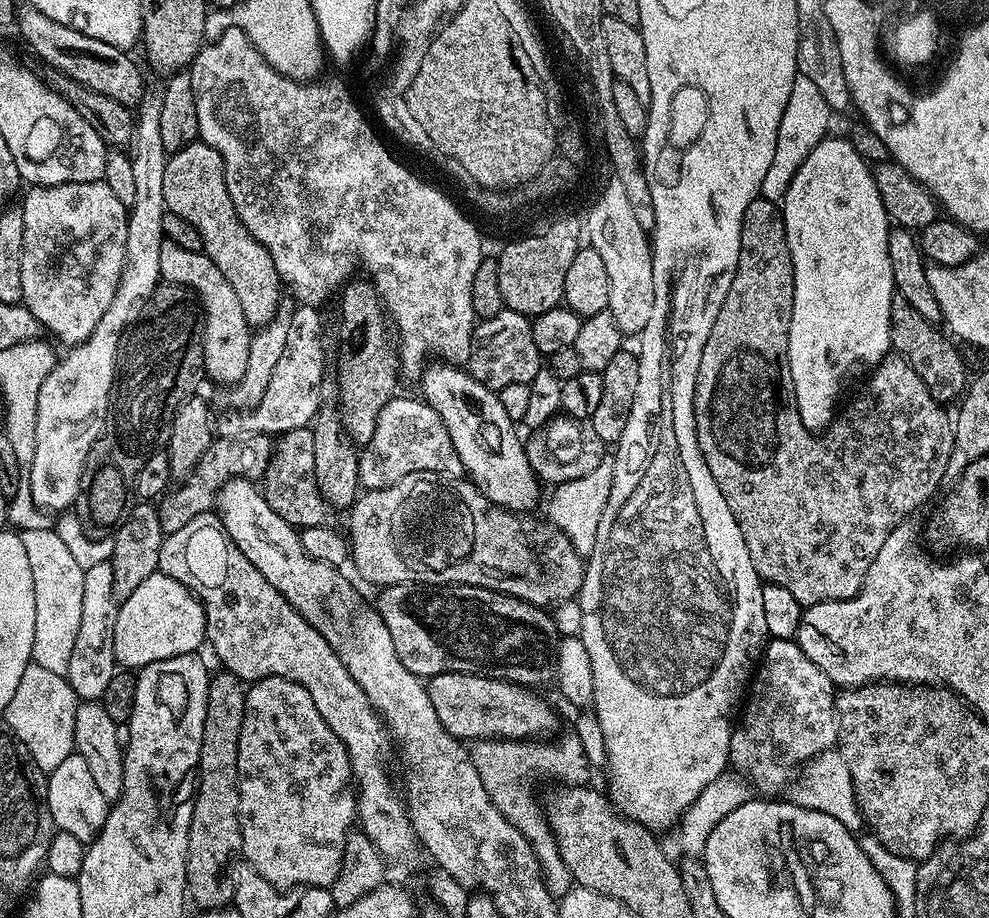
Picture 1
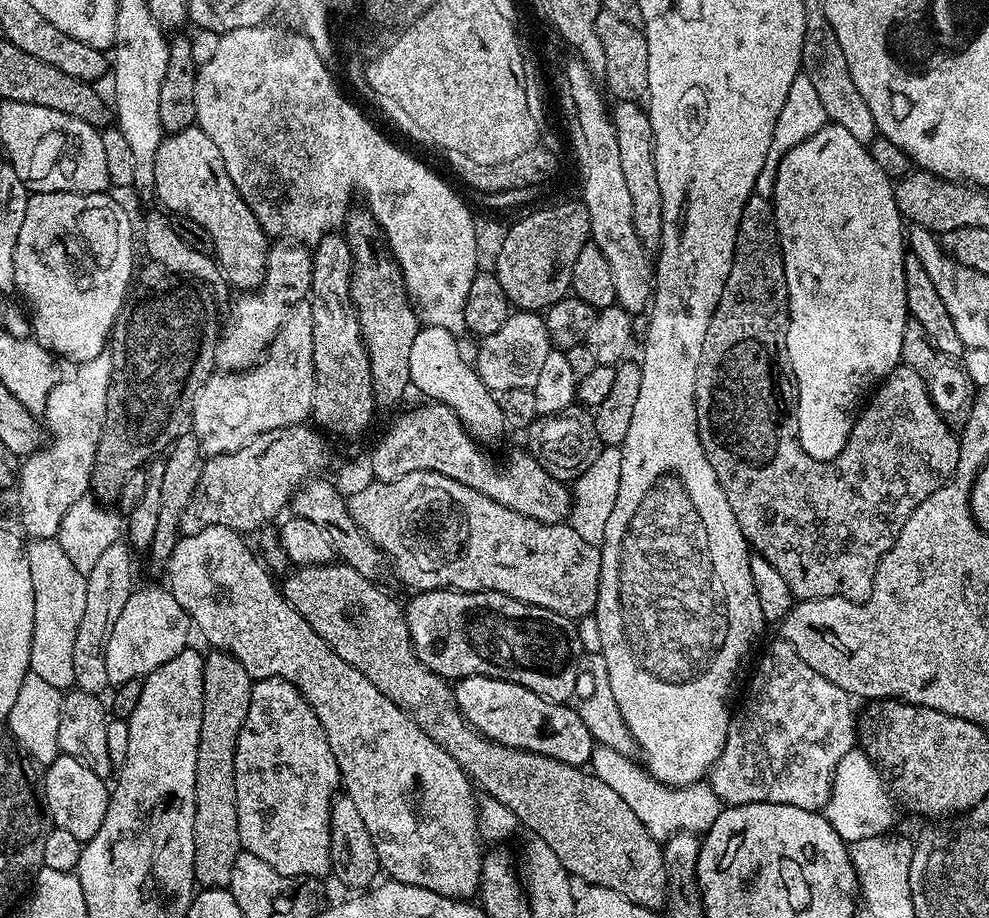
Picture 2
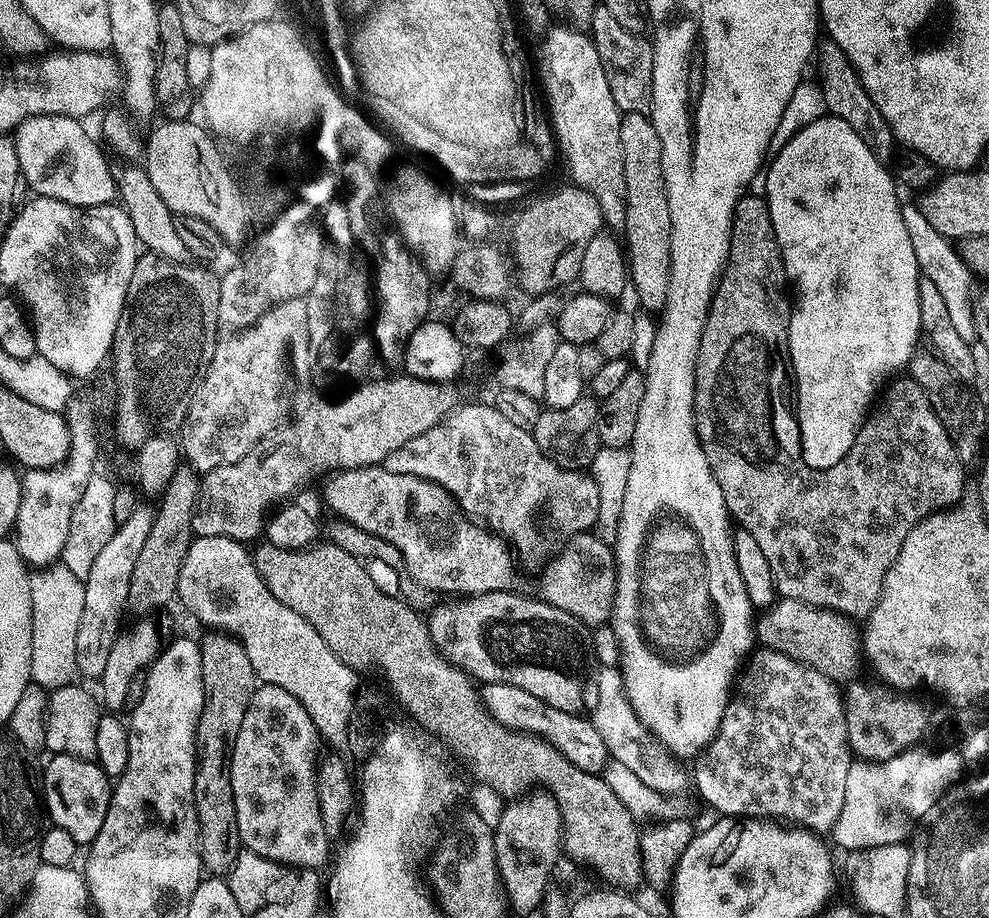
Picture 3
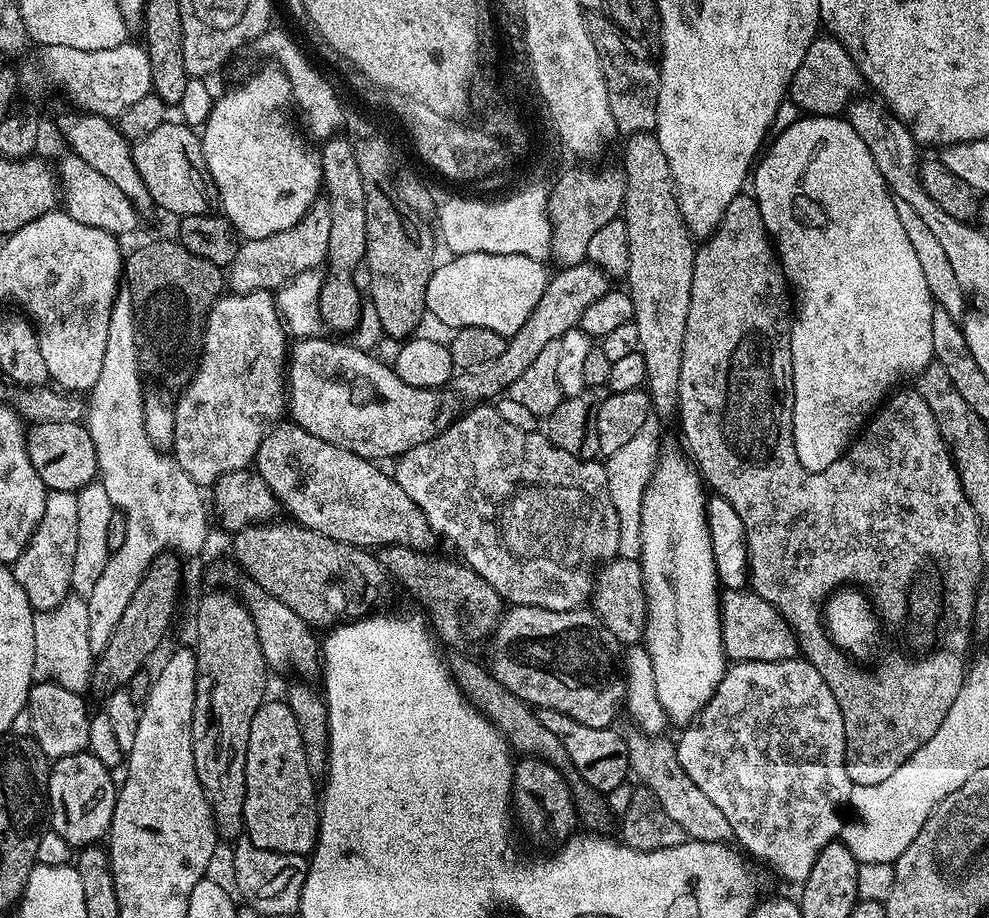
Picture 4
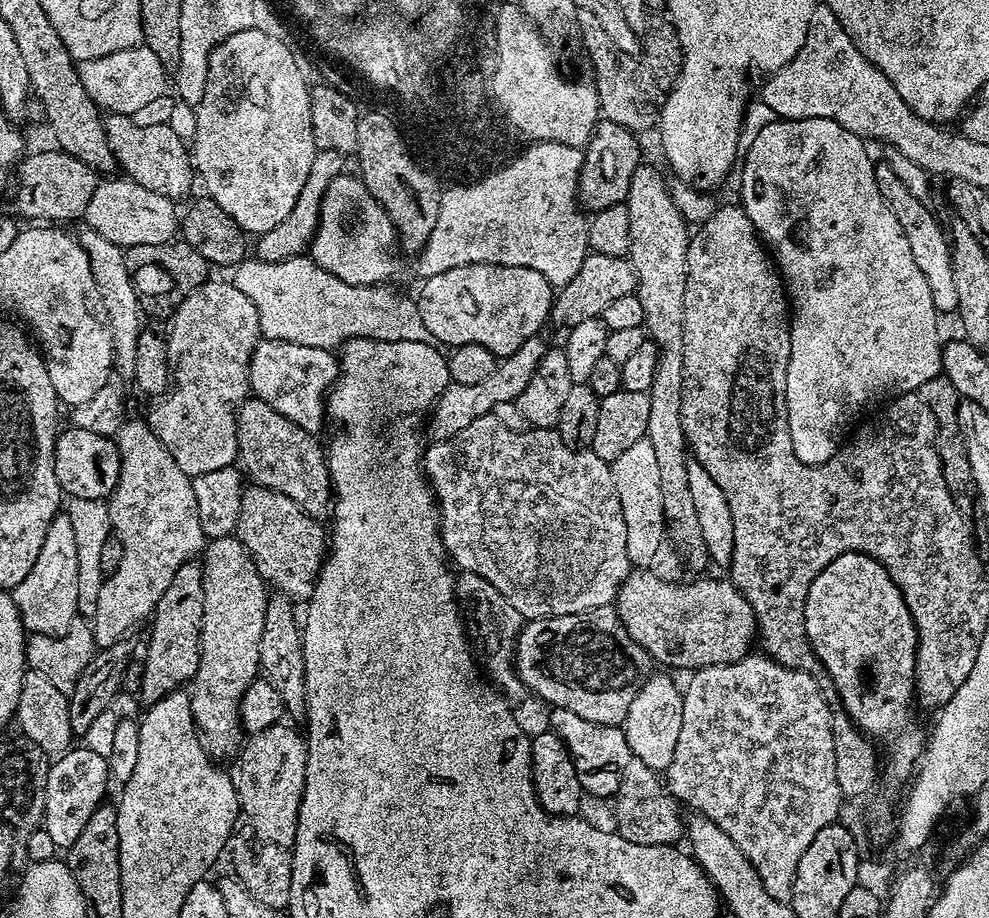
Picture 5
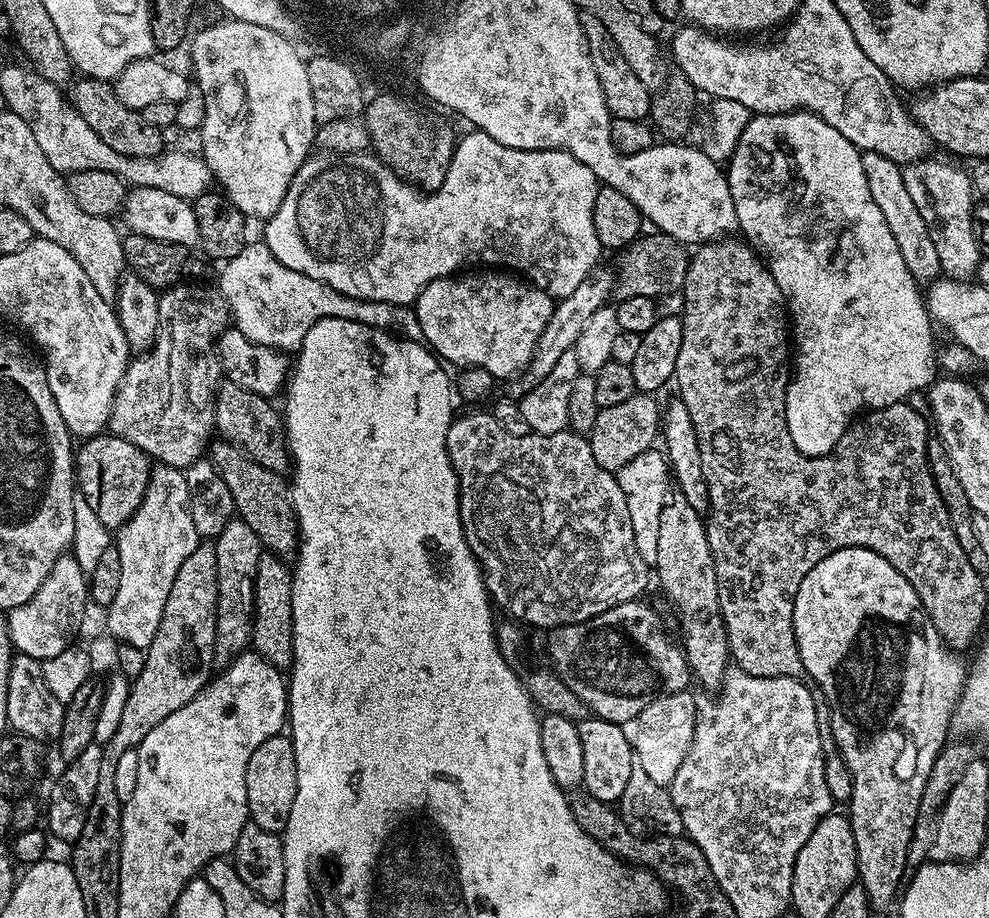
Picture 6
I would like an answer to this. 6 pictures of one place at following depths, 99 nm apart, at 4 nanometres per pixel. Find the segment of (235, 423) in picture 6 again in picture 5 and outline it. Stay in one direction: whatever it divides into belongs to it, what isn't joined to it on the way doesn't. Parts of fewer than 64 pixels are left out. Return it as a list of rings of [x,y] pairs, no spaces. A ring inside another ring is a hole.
[[[255,398],[245,400],[237,408],[236,433],[238,464],[253,485],[286,494],[286,498],[293,500],[308,516],[324,518],[329,515],[334,500],[332,477],[328,475],[325,449],[322,444],[320,448],[313,433],[302,430],[302,426]]]

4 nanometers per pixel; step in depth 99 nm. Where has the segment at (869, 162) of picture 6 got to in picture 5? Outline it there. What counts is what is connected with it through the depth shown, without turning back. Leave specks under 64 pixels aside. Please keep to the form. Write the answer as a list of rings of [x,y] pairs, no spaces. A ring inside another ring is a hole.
[[[887,162],[876,164],[876,181],[882,198],[890,206],[890,210],[894,210],[894,218],[898,218],[902,226],[902,234],[906,234],[906,242],[910,242],[910,254],[914,254],[914,262],[918,262],[918,270],[922,270],[922,275],[926,277],[926,286],[930,286],[930,298],[934,298],[937,313],[955,313],[958,306],[958,289],[954,287],[950,240],[945,229],[944,232],[940,229],[939,222],[928,210],[929,205],[912,197],[910,190],[902,186],[898,174],[890,170]]]

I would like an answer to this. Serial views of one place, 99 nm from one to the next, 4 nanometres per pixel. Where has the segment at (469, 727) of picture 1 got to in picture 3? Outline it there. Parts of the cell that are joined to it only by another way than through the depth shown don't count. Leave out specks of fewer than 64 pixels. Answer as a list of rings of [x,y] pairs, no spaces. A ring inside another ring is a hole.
[[[485,684],[482,688],[484,704],[487,705],[493,717],[502,722],[507,728],[514,728],[519,732],[530,732],[535,736],[542,736],[566,754],[578,770],[603,773],[610,763],[610,757],[606,750],[606,742],[602,742],[602,734],[592,725],[591,719],[583,715],[554,710],[554,706],[546,706],[542,698],[534,698],[527,690],[519,686],[506,686],[505,684]]]

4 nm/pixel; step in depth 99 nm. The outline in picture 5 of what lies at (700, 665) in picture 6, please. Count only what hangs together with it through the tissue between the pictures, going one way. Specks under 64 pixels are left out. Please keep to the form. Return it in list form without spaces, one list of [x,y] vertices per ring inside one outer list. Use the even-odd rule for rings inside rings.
[[[648,162],[641,163],[631,178],[630,190],[626,201],[630,210],[630,246],[628,256],[632,261],[632,269],[636,275],[635,295],[641,300],[644,313],[643,329],[647,339],[653,340],[660,348],[658,370],[654,370],[654,382],[650,382],[648,397],[650,398],[650,418],[646,422],[646,439],[654,446],[654,454],[658,461],[658,482],[662,485],[662,510],[666,521],[666,536],[676,543],[684,560],[700,574],[710,561],[706,542],[702,542],[702,529],[698,527],[698,514],[694,510],[694,501],[690,494],[690,474],[686,474],[686,466],[690,459],[688,440],[684,436],[682,426],[682,398],[684,397],[684,303],[686,302],[686,270],[688,269],[688,241],[690,225],[678,210],[672,197],[672,190],[663,174]]]

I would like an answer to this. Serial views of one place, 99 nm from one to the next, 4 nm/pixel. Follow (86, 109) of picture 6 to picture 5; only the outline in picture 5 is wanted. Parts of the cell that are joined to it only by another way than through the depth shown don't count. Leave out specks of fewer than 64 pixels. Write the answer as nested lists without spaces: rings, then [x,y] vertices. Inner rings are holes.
[[[114,112],[104,116],[104,128],[108,132],[108,141],[113,154],[116,155],[119,171],[121,173],[124,171],[132,179],[129,181],[135,187],[154,190],[154,194],[162,194],[173,202],[180,202],[180,199],[191,190],[192,180],[194,184],[194,165],[190,155],[190,148],[185,140],[174,134],[170,124],[138,126],[132,121],[132,117]]]

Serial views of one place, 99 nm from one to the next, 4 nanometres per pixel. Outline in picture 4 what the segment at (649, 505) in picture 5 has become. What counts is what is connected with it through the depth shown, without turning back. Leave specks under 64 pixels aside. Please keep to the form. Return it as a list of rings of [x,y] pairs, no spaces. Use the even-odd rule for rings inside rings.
[[[648,415],[642,430],[622,446],[622,450],[614,450],[614,454],[606,457],[604,469],[606,482],[610,490],[610,502],[614,502],[614,510],[620,523],[620,546],[623,559],[639,560],[642,546],[642,498],[646,494],[646,486],[656,469],[656,461],[662,455],[660,448],[660,424],[655,415]]]

